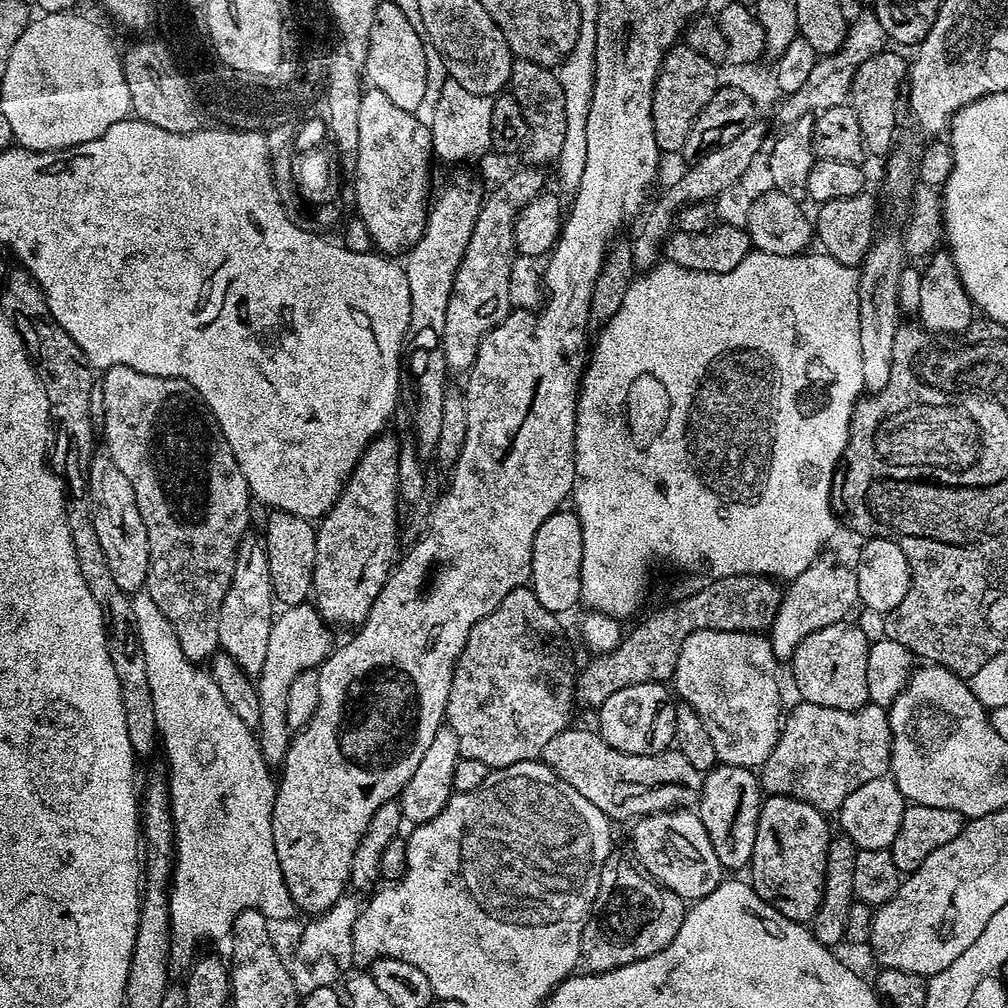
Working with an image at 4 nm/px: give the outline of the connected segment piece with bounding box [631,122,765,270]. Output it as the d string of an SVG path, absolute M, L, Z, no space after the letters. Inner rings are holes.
M753 122L750 126L746 126L746 130L742 130L742 134L738 134L738 138L726 142L726 146L718 146L713 152L705 152L699 160L686 168L685 174L677 183L665 187L661 191L661 196L657 200L655 197L651 201L650 209L646 214L648 218L641 226L636 240L631 241L632 257L637 269L647 270L655 268L657 264L661 263L664 242L674 231L674 214L679 213L685 204L715 201L716 196L722 194L722 190L726 190L726 186L740 183L746 166L750 166L750 161L754 157L761 155L762 149L765 147L763 144L764 128L760 122Z

